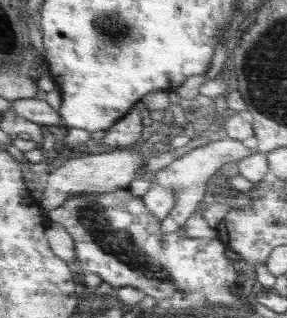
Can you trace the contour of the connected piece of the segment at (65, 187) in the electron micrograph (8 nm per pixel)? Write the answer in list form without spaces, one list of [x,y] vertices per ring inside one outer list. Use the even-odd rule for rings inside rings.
[[[128,148],[99,154],[91,153],[81,158],[69,159],[63,165],[54,168],[52,173],[49,174],[47,185],[43,191],[41,208],[50,212],[63,205],[67,199],[70,199],[71,195],[102,193],[127,187],[130,182],[137,179],[139,170],[145,168],[141,159],[139,151]]]

